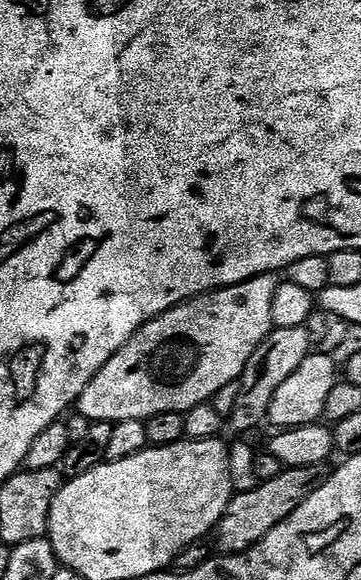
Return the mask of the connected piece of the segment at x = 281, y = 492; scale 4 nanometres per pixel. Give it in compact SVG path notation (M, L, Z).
M330 462L318 463L316 467L289 467L273 477L273 481L259 482L257 489L249 489L249 493L232 494L222 521L213 532L218 550L224 555L240 555L253 549L253 545L269 537L269 533L273 533L273 529L277 529L281 521L301 509L301 505L309 501L312 493L325 485L325 481L329 481L332 470Z

